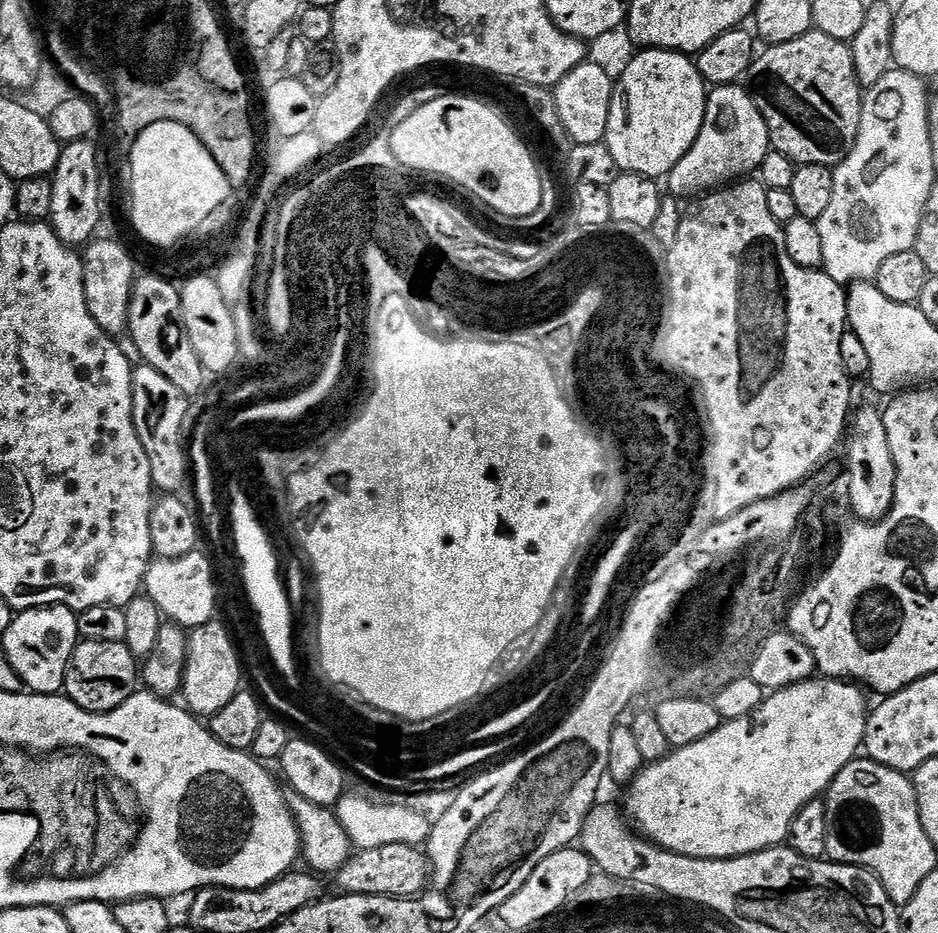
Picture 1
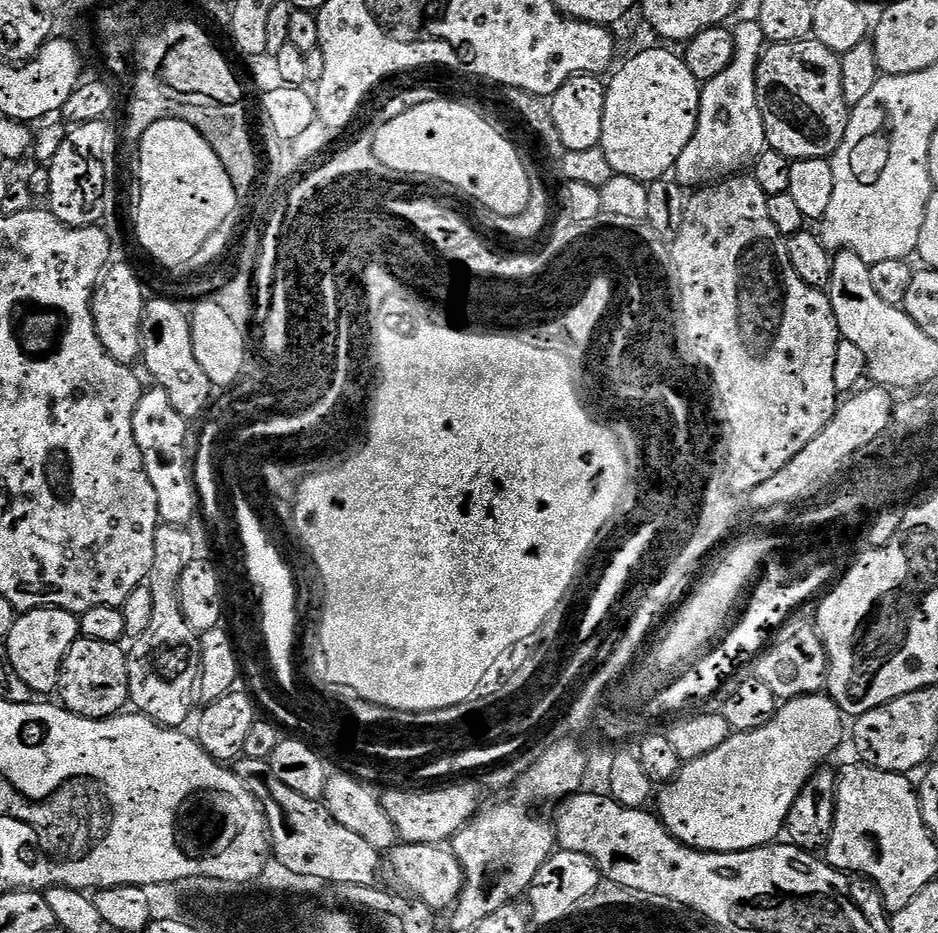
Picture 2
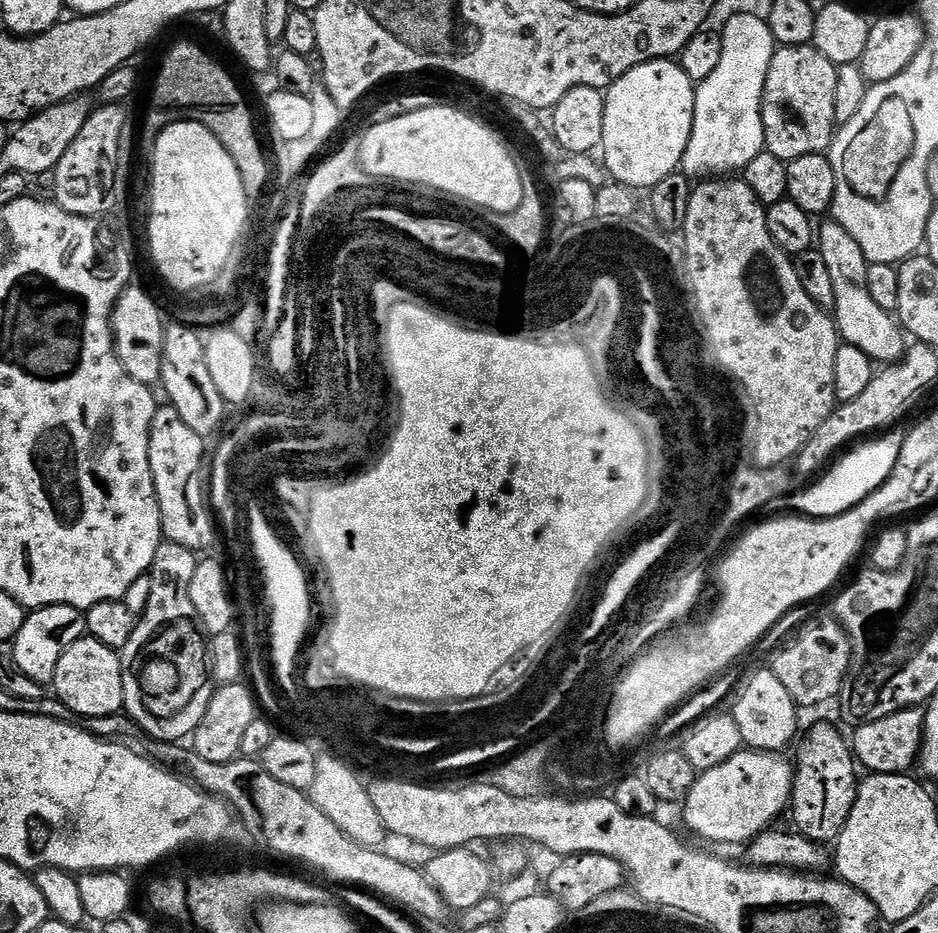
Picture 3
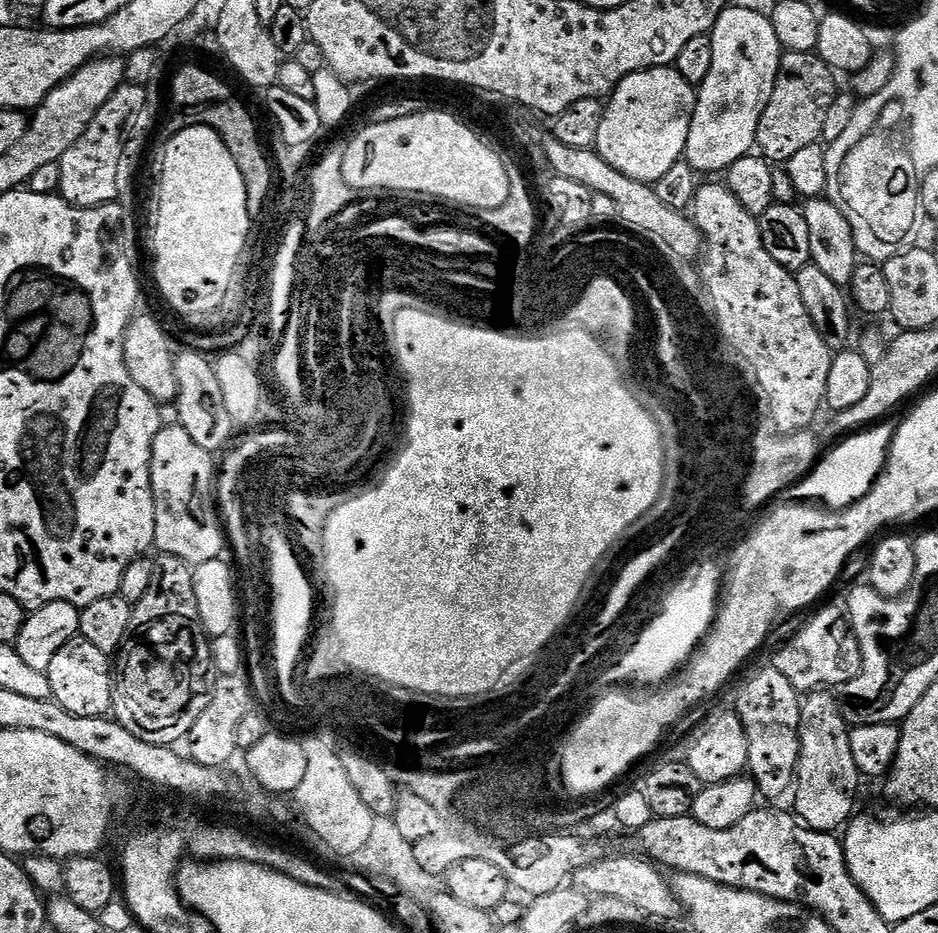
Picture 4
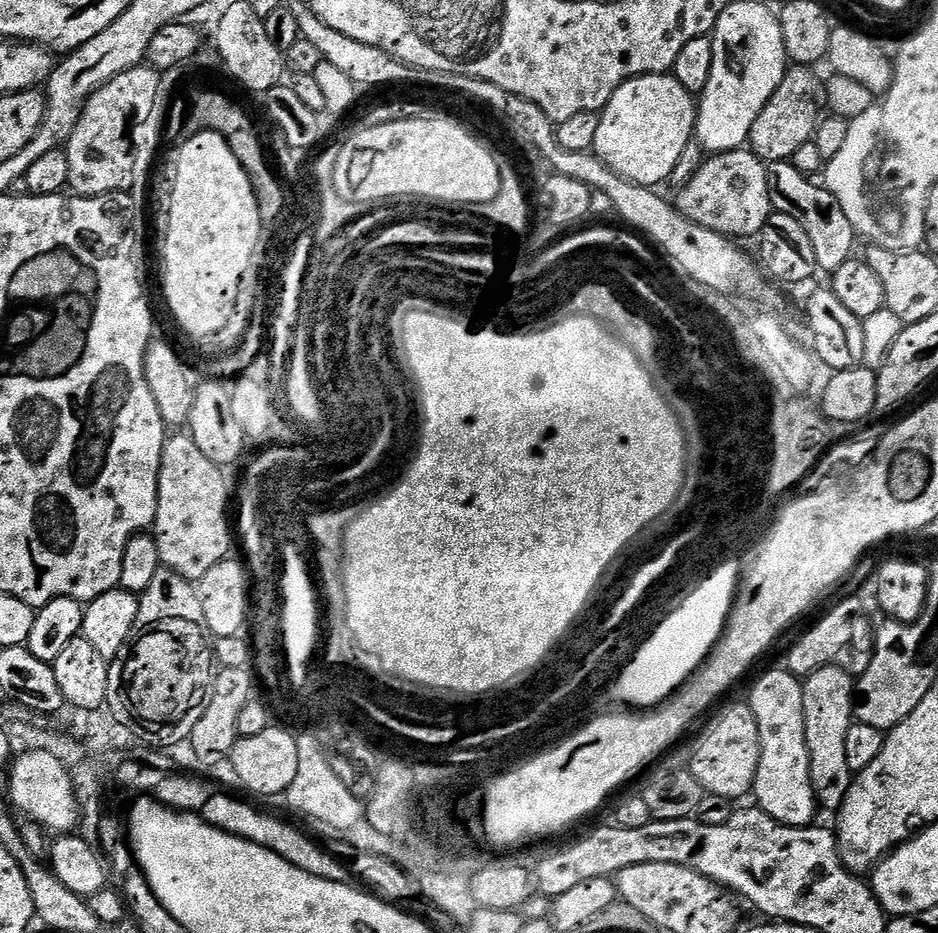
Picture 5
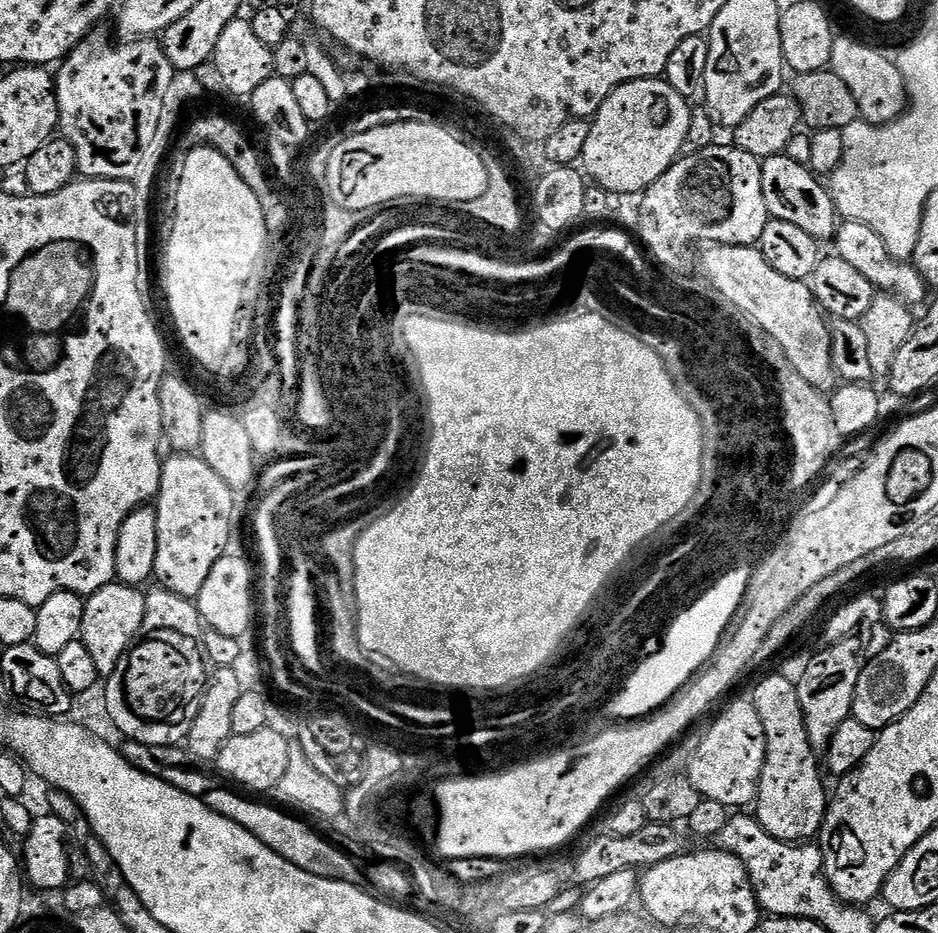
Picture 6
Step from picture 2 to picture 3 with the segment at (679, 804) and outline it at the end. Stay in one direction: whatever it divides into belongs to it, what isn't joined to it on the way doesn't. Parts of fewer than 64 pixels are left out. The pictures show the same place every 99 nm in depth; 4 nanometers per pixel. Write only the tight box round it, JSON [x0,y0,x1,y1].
[682,752,793,845]

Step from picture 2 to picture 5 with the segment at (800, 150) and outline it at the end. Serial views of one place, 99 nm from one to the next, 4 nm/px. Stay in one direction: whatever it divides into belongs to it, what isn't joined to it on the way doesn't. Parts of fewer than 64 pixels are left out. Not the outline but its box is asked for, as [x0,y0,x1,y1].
[747,66,822,161]

